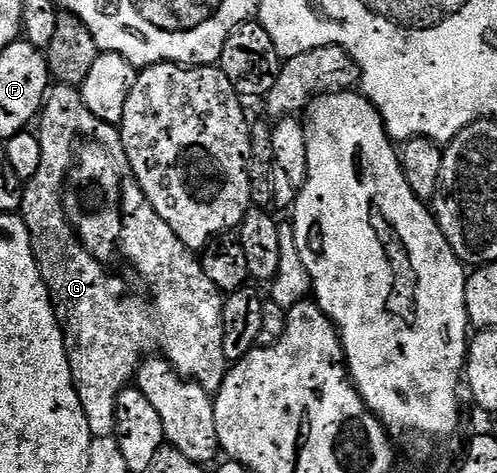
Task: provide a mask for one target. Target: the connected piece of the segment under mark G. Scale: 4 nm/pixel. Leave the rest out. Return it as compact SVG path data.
M55 83L47 92L46 103L42 105L42 111L37 117L36 135L40 142L40 167L36 170L36 174L32 174L30 180L25 181L20 215L30 235L38 269L44 278L47 290L50 291L54 312L58 315L58 324L62 328L62 337L66 343L76 394L80 398L80 406L84 406L91 437L108 436L113 433L114 408L118 405L118 395L137 377L139 366L151 354L161 354L180 375L193 380L204 391L211 394L218 393L228 371L222 325L224 293L216 287L212 278L208 278L208 274L204 274L201 259L192 249L184 246L184 242L180 242L180 238L172 234L172 226L168 226L168 222L164 222L164 218L156 214L152 202L148 202L137 180L130 178L122 185L120 252L138 267L139 274L146 279L146 284L154 295L151 304L138 296L125 296L122 293L121 282L106 273L107 265L82 245L81 240L74 235L74 227L66 218L64 189L68 184L72 153L76 145L83 138L93 137L97 143L106 148L118 150L122 146L121 131L115 125L105 124L103 120L96 118L96 114L92 114L86 103L82 101L82 93L78 88Z

